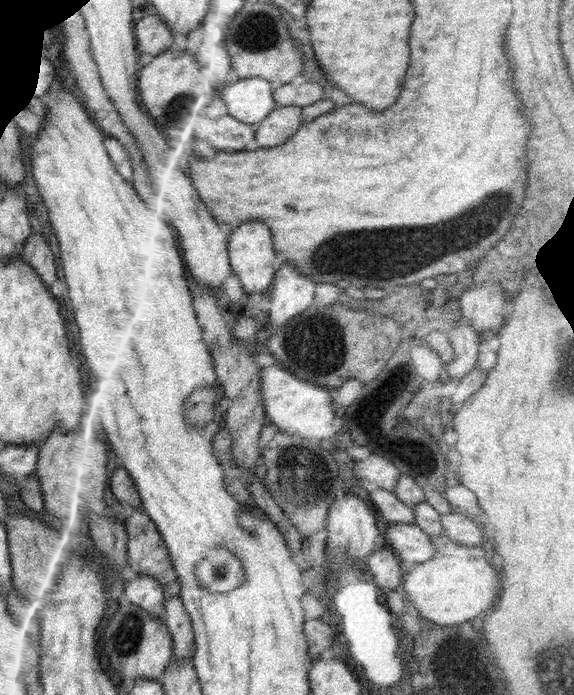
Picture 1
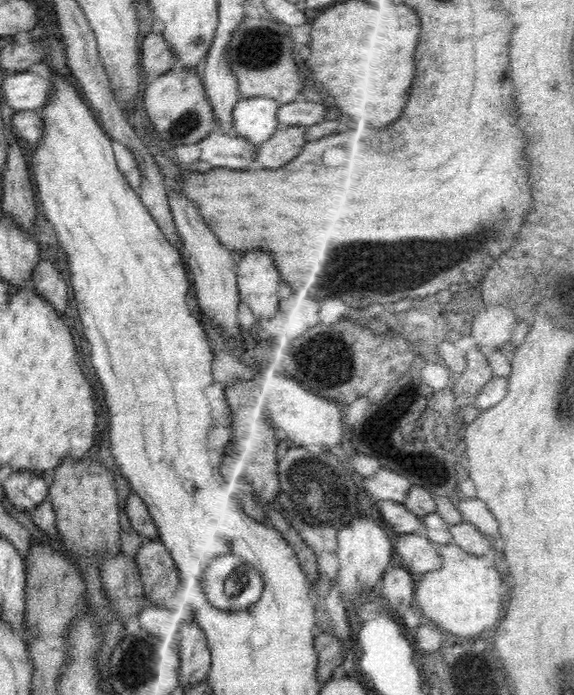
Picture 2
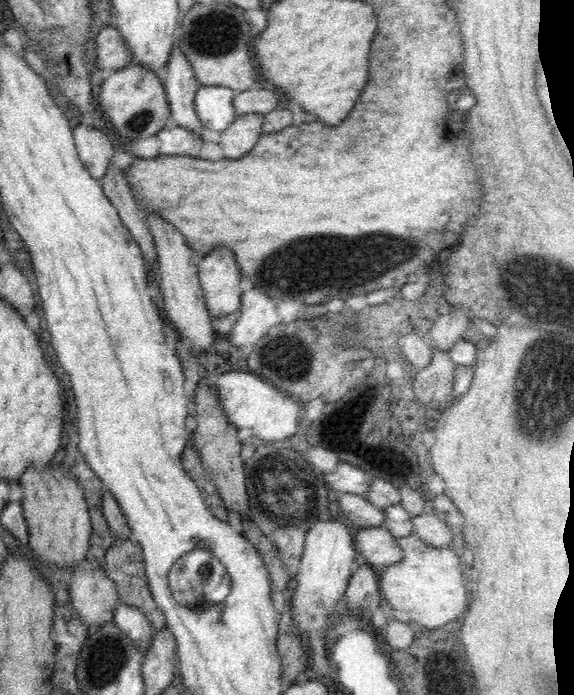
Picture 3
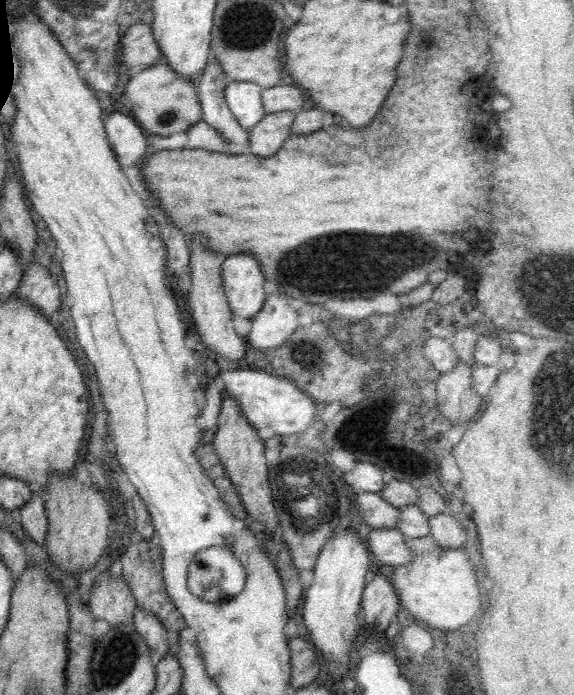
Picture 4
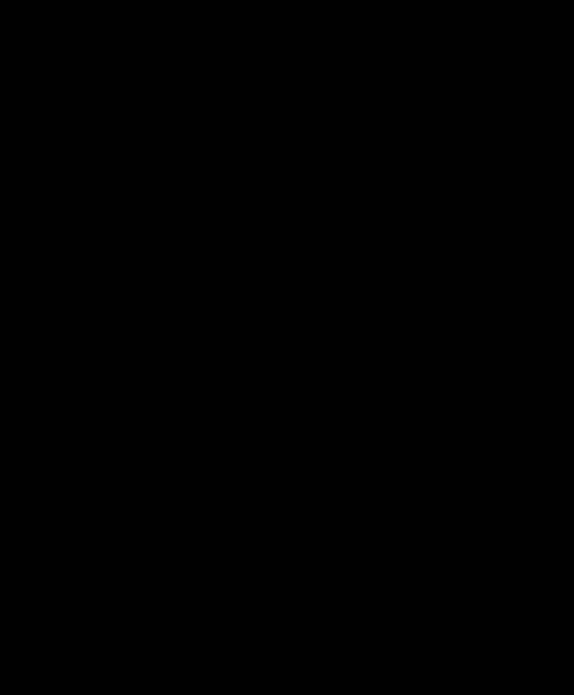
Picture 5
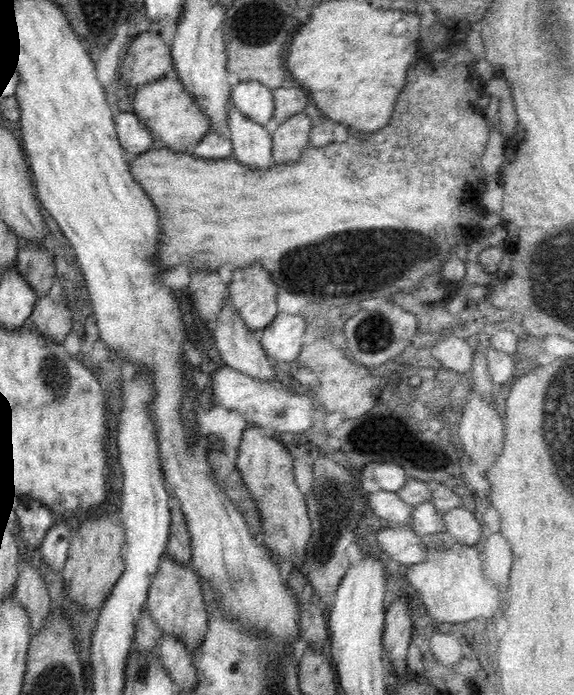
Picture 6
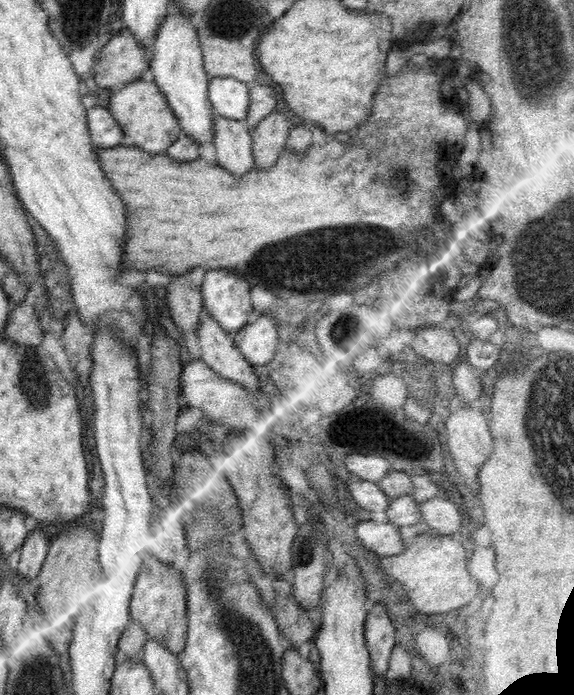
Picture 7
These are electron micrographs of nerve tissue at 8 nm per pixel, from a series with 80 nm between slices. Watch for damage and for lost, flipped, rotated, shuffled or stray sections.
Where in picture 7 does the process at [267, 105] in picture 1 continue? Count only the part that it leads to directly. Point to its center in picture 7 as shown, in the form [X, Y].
[229, 98]

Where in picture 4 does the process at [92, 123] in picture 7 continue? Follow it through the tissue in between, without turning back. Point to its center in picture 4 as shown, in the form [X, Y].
[127, 141]

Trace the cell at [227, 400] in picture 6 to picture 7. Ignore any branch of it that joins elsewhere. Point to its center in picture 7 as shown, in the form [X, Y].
[223, 404]

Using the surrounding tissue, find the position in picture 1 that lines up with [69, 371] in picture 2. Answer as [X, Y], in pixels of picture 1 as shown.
[57, 357]

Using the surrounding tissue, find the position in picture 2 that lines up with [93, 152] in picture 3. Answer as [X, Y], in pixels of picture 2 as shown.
[131, 161]

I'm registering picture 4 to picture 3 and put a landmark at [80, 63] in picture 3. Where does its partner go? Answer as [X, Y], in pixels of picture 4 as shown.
[113, 55]

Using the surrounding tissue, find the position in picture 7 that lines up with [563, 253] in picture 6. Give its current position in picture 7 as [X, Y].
[547, 244]

